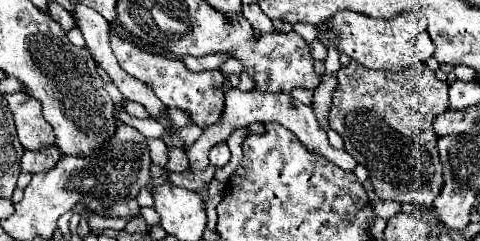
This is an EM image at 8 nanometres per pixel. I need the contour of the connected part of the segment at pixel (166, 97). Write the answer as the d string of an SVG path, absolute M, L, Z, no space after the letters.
M111 30L111 48L113 48L115 58L119 60L119 66L129 76L149 84L167 108L181 108L181 110L189 112L193 122L203 126L203 128L221 118L221 112L223 112L223 106L225 106L225 96L221 92L221 84L223 84L225 78L219 70L191 72L181 60L167 58L163 54L151 54L151 52L139 48L139 46L135 46L131 40L123 38L121 34L117 34L113 30Z

